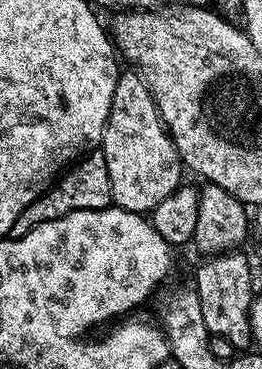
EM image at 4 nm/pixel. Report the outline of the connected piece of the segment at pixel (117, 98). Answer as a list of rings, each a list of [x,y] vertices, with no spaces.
[[[135,72],[128,73],[117,75],[115,96],[111,100],[111,112],[99,143],[99,153],[107,160],[112,205],[145,216],[182,185],[183,163],[169,131],[161,123],[147,84]]]

